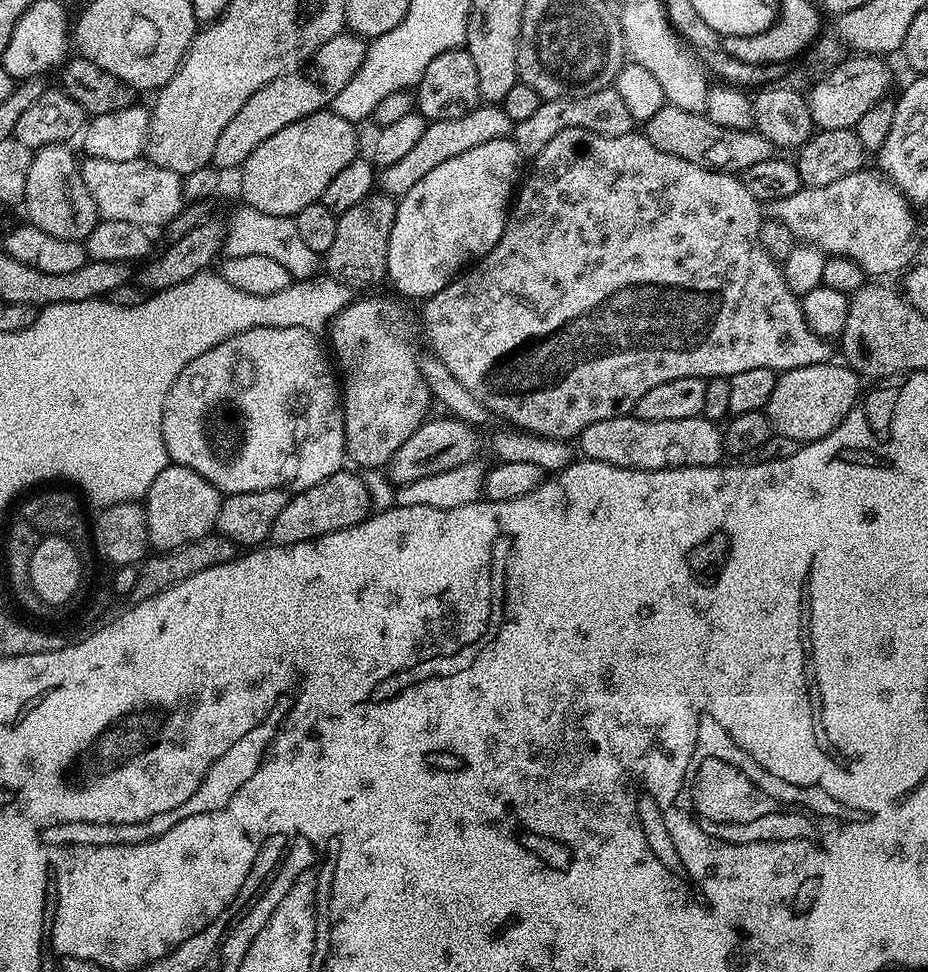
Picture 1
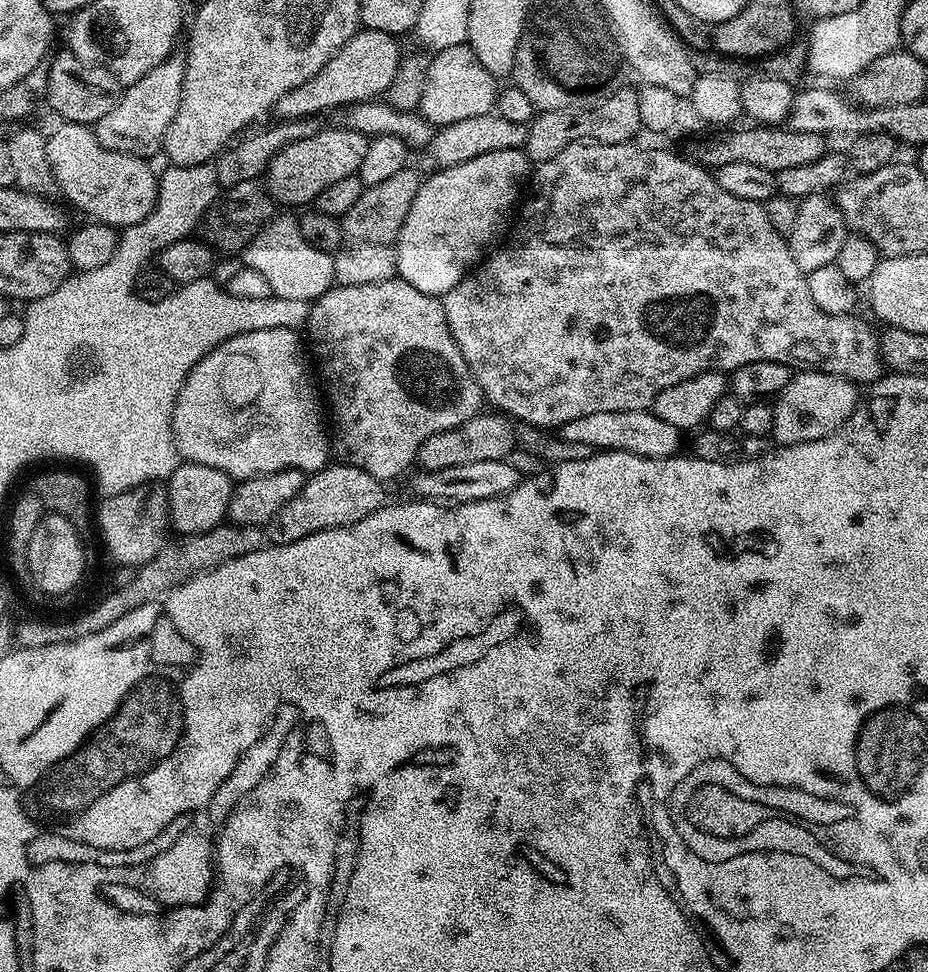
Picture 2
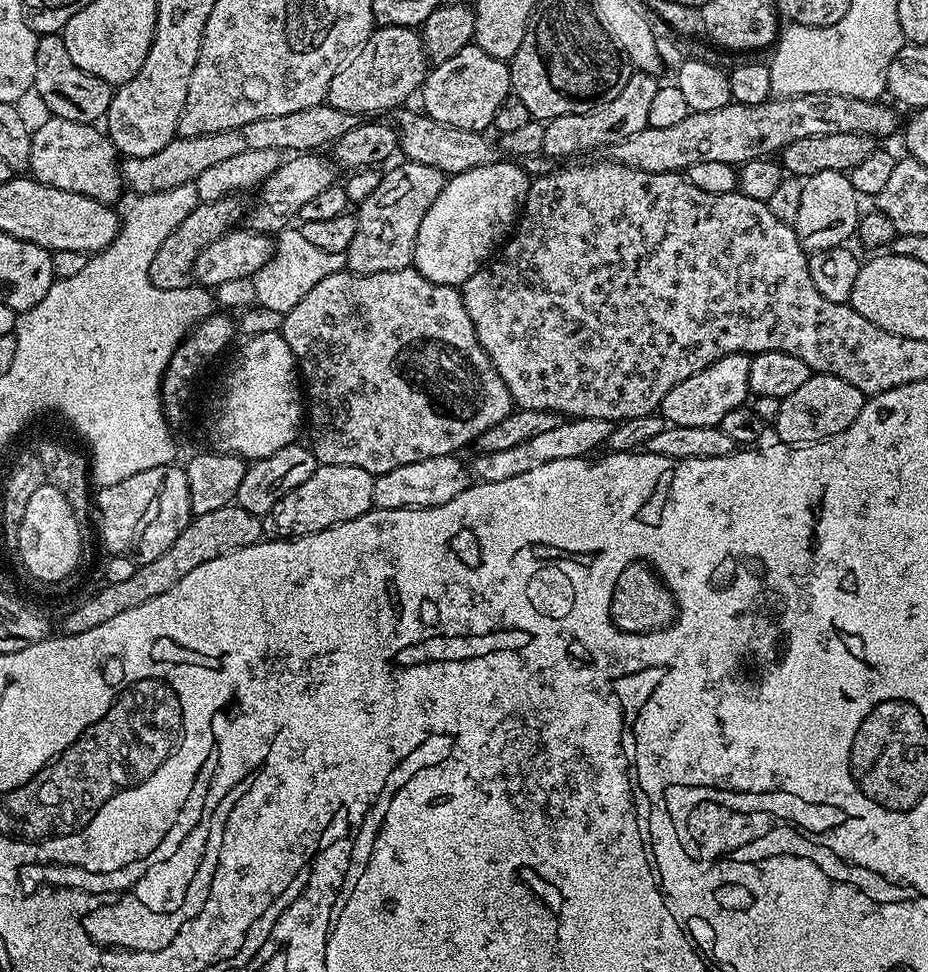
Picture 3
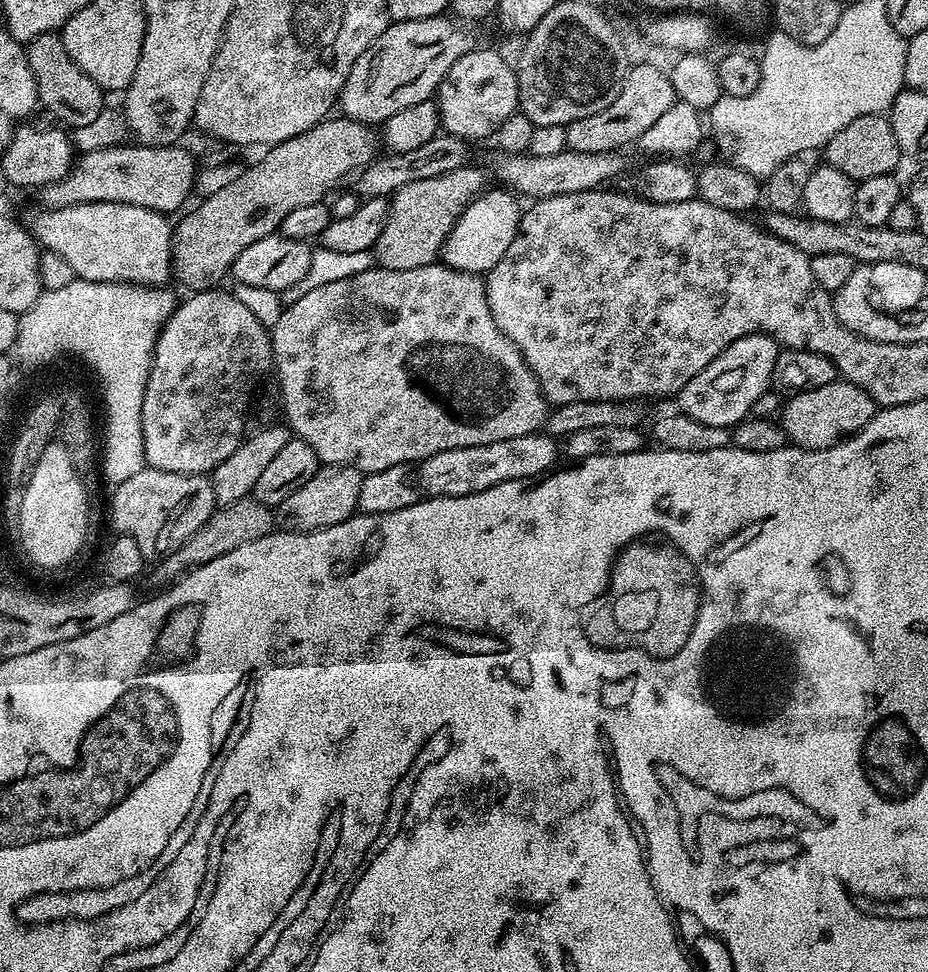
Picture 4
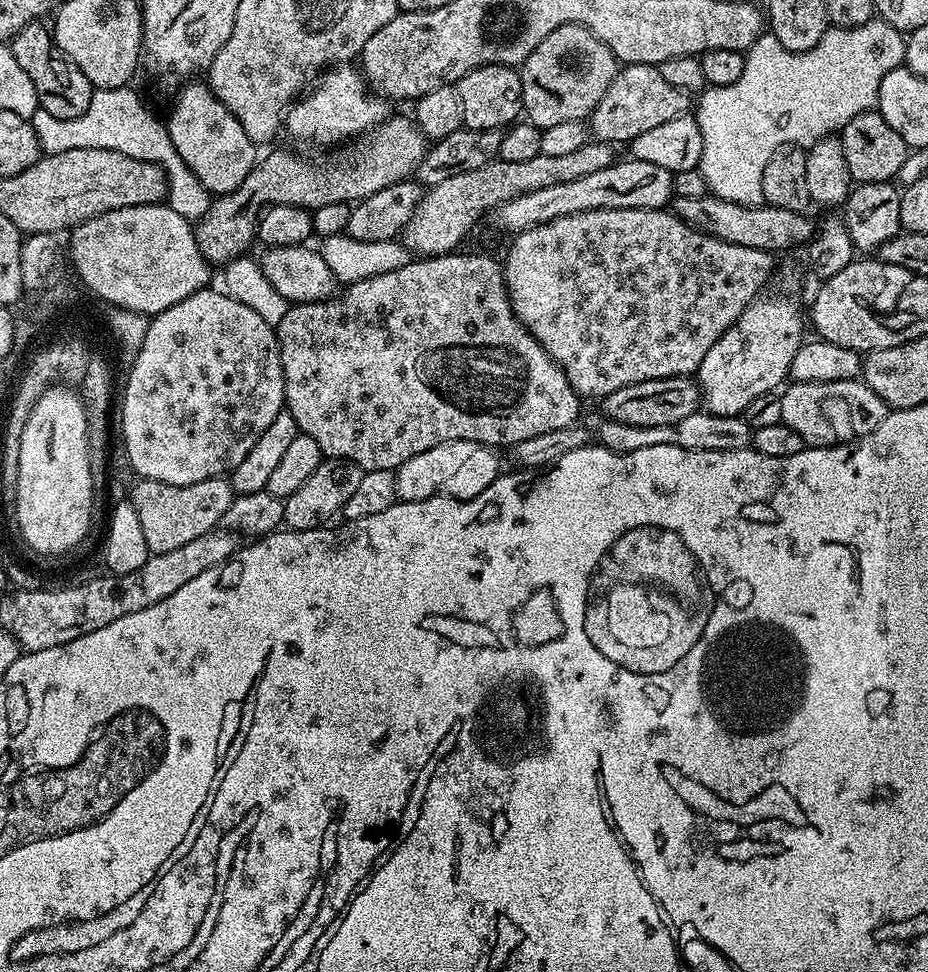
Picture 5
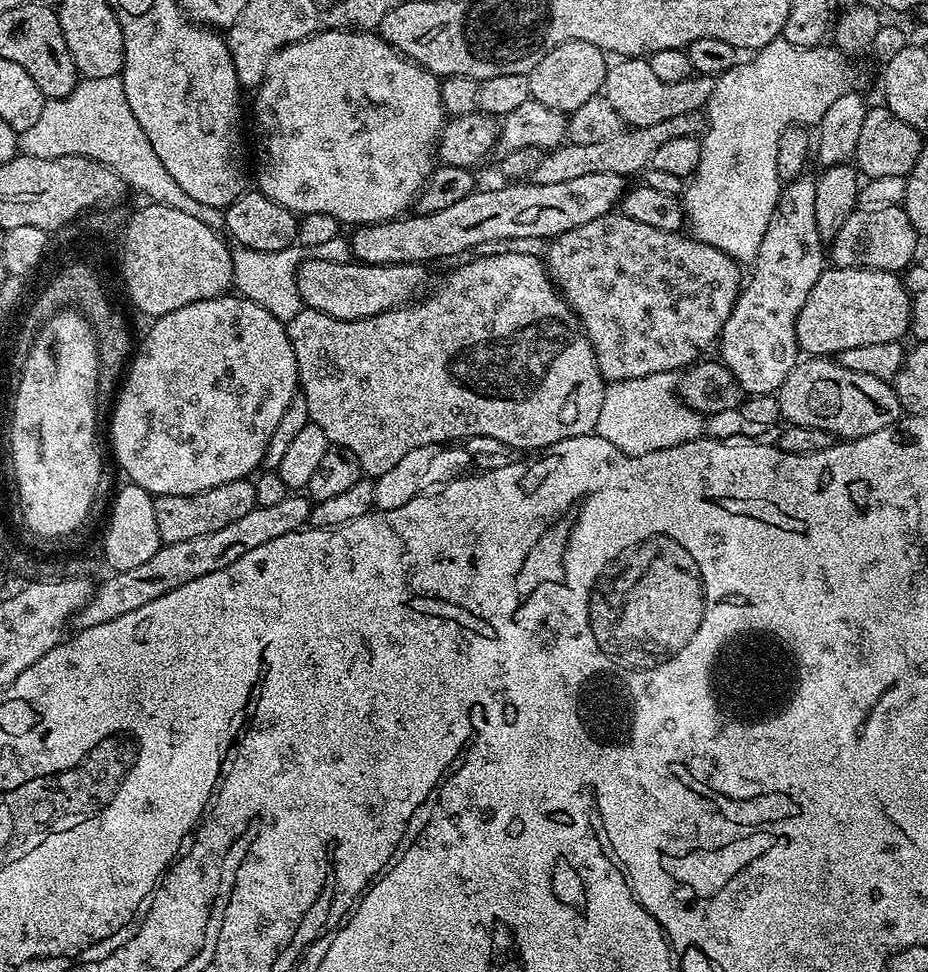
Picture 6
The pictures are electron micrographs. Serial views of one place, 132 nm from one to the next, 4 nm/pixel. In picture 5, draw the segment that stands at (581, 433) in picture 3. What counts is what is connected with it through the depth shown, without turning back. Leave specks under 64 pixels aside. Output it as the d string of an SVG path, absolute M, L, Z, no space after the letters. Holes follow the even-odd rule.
M447 440L422 454L414 454L410 462L395 469L396 494L401 501L419 502L431 496L453 496L455 500L473 500L486 486L502 475L500 456L490 444L469 440Z

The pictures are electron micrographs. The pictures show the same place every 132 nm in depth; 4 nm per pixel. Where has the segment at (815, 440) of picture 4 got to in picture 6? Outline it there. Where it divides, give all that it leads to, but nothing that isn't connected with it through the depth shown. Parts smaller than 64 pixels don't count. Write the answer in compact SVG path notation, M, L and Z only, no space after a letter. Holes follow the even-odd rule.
M832 358L801 359L790 374L786 374L778 399L780 415L788 424L814 426L826 430L833 438L844 440L874 434L874 430L896 423L902 415L896 392L889 381L846 370L846 366Z

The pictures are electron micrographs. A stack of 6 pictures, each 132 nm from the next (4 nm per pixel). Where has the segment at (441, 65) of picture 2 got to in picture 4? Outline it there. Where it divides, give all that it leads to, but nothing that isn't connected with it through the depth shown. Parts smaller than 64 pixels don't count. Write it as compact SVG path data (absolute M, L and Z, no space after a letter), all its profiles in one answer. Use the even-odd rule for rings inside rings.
M473 47L442 78L434 97L440 112L441 129L449 136L458 136L465 142L484 140L491 137L502 126L506 118L517 112L520 91L516 81L515 67L504 56L492 48Z

